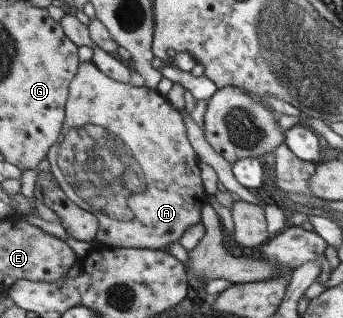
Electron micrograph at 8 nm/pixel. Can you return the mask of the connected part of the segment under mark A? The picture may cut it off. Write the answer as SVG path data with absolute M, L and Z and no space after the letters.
M82 62L79 65L77 74L71 81L69 96L65 103L65 118L62 126L62 133L58 140L49 147L47 159L51 165L51 172L59 183L61 190L78 207L97 215L99 228L94 239L116 247L148 248L166 251L167 245L179 242L180 235L191 225L201 221L201 209L207 203L207 193L201 180L201 171L196 152L188 141L186 126L182 120L179 110L173 108L167 98L157 90L151 90L146 86L133 86L130 83L122 83L102 73L93 62Z

